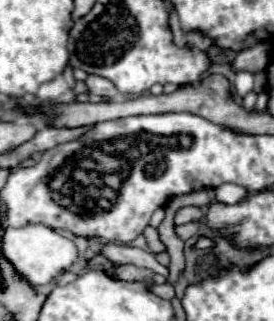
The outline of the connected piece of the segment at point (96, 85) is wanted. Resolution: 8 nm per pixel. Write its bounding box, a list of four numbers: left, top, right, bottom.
[84,75,118,99]

